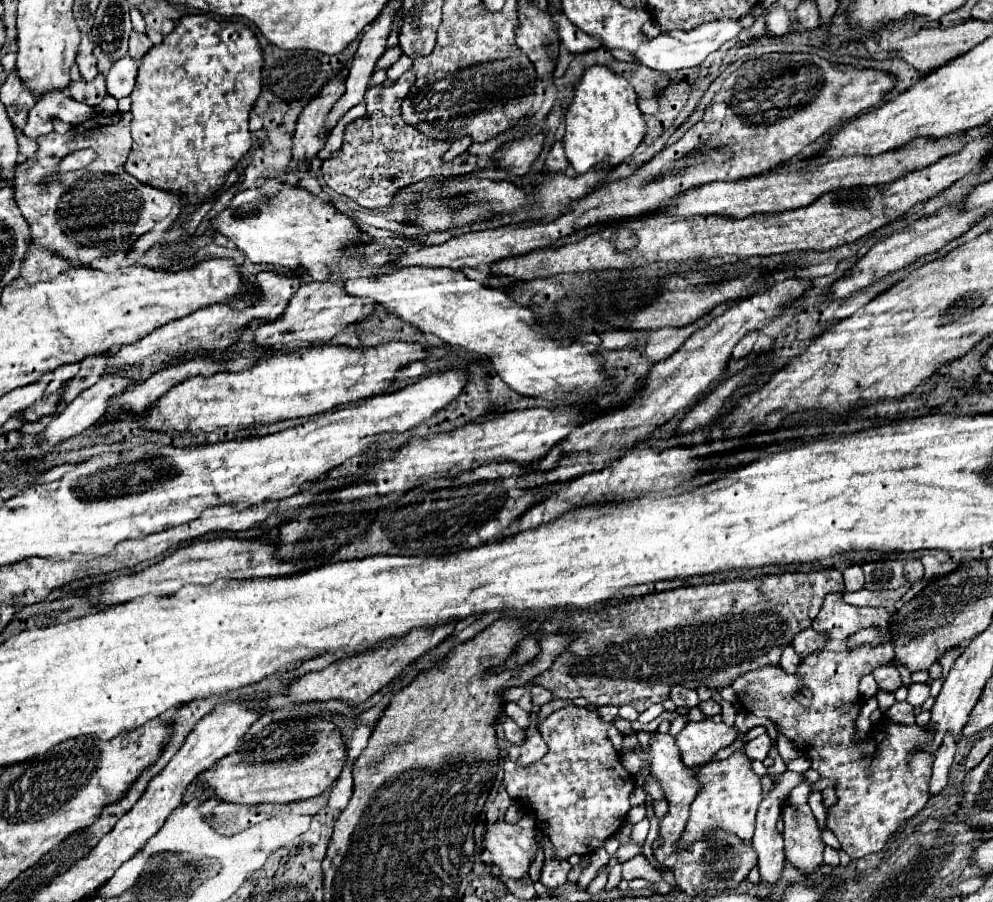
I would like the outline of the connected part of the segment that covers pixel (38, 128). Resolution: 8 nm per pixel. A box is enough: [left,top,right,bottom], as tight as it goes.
[23,91,95,139]

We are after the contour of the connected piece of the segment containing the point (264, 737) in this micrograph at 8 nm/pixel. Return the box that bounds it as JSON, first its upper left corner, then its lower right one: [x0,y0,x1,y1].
[197,711,347,805]

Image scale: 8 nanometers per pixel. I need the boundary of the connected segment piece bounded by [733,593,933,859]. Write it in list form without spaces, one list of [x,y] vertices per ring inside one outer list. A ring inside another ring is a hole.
[[[829,593],[813,621],[813,629],[829,631],[829,645],[839,645],[839,653],[825,647],[821,653],[805,657],[795,675],[787,675],[781,667],[767,665],[741,675],[733,683],[733,689],[747,711],[765,717],[779,727],[781,735],[797,745],[821,777],[837,779],[839,801],[827,811],[827,827],[841,841],[843,851],[853,859],[881,851],[897,829],[929,801],[933,755],[915,751],[915,743],[933,737],[927,727],[891,725],[885,721],[885,727],[877,725],[879,729],[871,729],[865,741],[855,741],[855,719],[863,705],[857,685],[863,675],[873,673],[877,665],[887,665],[893,659],[893,645],[885,639],[881,645],[861,643],[849,647],[847,639],[865,627],[875,627],[885,633],[889,621],[891,611],[887,609],[853,607],[845,603],[843,593]],[[803,683],[809,687],[807,695],[813,699],[811,707],[799,703],[797,695],[801,693],[799,685]],[[907,755],[911,755],[911,763],[905,763]]]

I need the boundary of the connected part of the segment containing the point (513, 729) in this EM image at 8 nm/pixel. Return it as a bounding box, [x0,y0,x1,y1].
[503,719,525,745]

